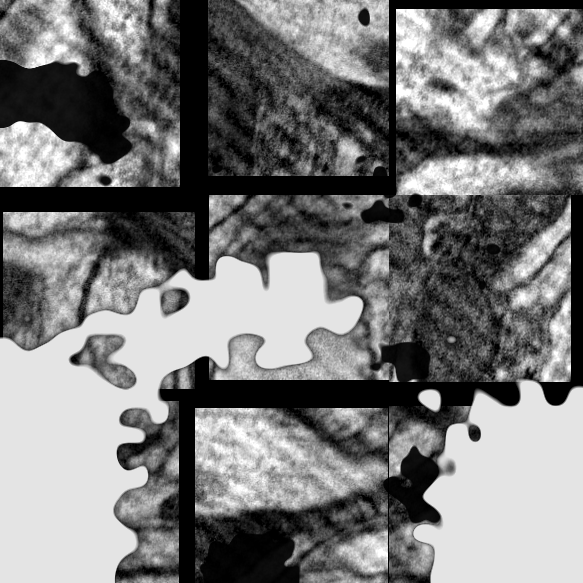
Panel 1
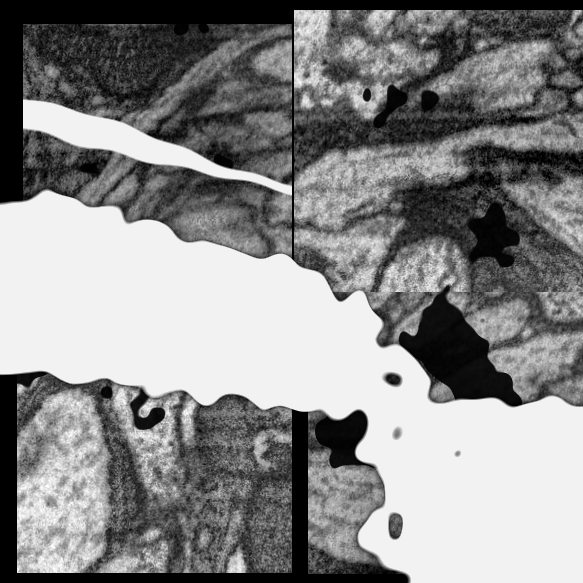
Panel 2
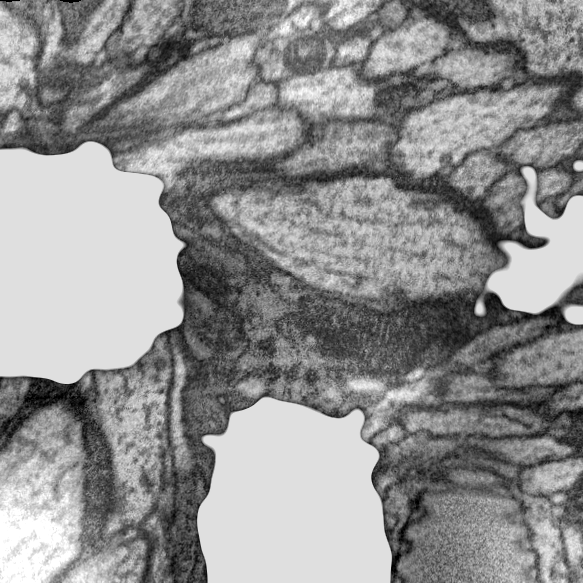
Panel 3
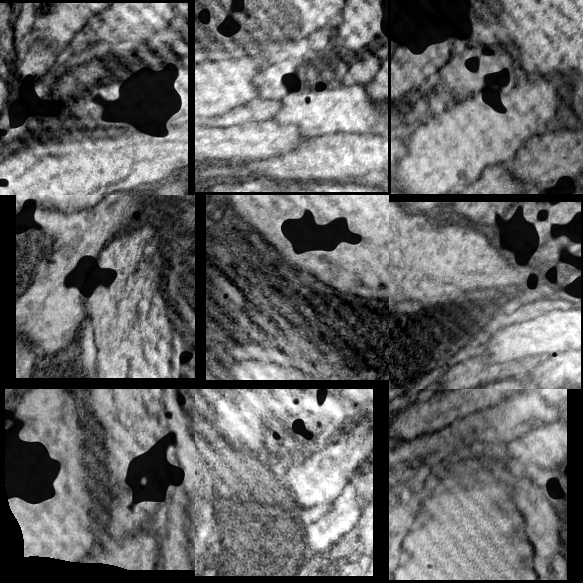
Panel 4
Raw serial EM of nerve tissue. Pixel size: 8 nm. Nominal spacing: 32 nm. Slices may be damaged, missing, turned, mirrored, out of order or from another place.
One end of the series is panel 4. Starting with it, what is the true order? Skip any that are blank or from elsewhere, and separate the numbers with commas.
4, 3, 2, 1

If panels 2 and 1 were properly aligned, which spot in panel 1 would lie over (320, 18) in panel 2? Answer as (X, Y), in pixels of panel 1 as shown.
(419, 32)

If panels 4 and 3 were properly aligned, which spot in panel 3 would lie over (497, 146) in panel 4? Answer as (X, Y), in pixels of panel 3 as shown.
(482, 137)

